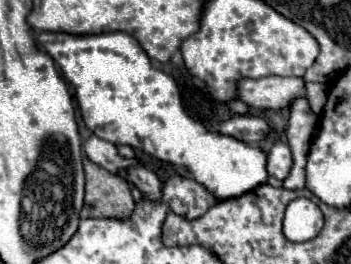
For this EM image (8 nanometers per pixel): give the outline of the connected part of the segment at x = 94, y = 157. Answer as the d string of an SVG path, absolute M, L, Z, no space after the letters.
M90 136L90 138L86 140L84 152L86 152L86 156L88 156L94 164L98 164L98 166L102 166L102 168L108 168L108 170L114 172L114 174L118 174L120 168L128 168L128 166L132 164L130 160L124 160L124 158L116 152L116 146L114 146L114 144L110 144L110 142L106 142L106 140L98 138L98 136Z

